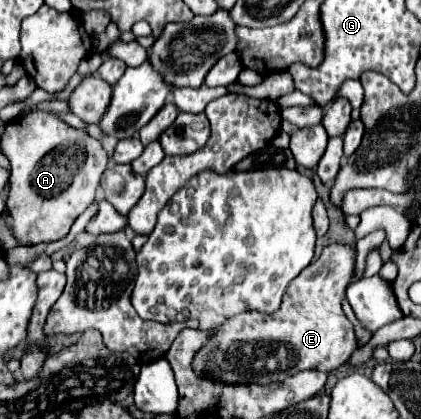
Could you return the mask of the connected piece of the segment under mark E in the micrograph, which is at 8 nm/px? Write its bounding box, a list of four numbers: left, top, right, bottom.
[194,243,356,385]

